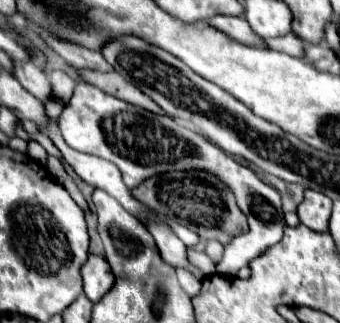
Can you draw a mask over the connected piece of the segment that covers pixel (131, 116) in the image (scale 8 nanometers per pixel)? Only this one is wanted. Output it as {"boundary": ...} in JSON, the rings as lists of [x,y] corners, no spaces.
{"boundary":[[[78,83],[72,99],[60,113],[60,133],[64,141],[76,151],[90,153],[118,165],[118,169],[122,171],[122,179],[130,191],[136,189],[144,179],[166,171],[208,171],[212,175],[218,175],[218,179],[232,189],[238,207],[248,217],[248,233],[238,235],[225,245],[220,261],[220,273],[226,277],[236,277],[236,273],[246,267],[256,255],[260,255],[262,249],[280,241],[282,225],[286,225],[280,193],[274,187],[262,183],[252,169],[236,163],[228,153],[212,145],[202,135],[182,127],[172,129],[172,123],[176,125],[182,121],[176,121],[168,115],[156,115],[132,103],[120,101],[100,91],[92,83]]]}

